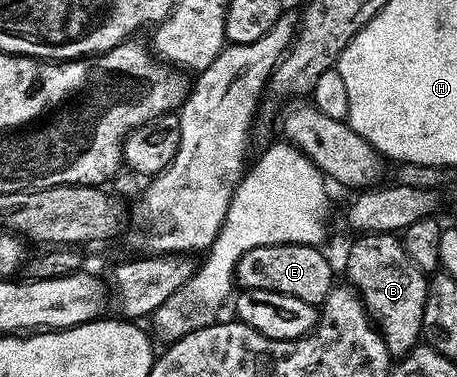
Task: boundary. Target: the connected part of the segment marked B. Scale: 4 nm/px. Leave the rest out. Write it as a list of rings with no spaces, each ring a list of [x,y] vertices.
[[[371,233],[358,236],[356,240],[349,249],[349,262],[345,265],[349,272],[348,284],[356,289],[373,324],[381,330],[381,337],[387,343],[391,356],[394,359],[406,357],[423,341],[421,328],[429,277],[419,267],[415,267],[400,236]]]

